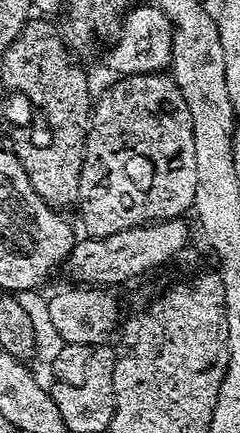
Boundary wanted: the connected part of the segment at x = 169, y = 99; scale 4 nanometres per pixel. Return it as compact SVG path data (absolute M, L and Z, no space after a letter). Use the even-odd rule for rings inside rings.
M166 73L152 75L123 75L113 80L115 83L95 98L88 120L89 127L86 133L86 148L80 169L80 189L76 211L82 214L82 223L86 226L85 234L91 239L108 237L112 233L120 233L120 229L132 229L145 223L159 223L165 219L176 219L185 216L194 206L196 197L196 137L192 137L192 113L188 113L188 105L176 85L176 81Z

